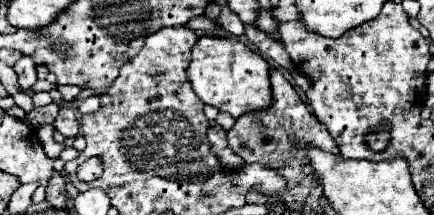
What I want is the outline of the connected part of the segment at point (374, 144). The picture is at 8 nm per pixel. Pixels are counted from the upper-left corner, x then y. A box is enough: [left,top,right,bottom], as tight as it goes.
[366,127,390,153]

